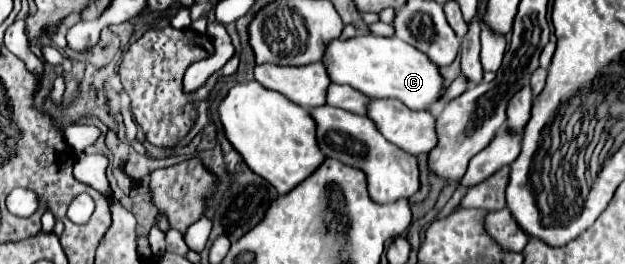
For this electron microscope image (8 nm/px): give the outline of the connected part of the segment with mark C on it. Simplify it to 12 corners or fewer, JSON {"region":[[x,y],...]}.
{"region":[[398,37],[332,39],[332,83],[428,109],[442,75]]}

